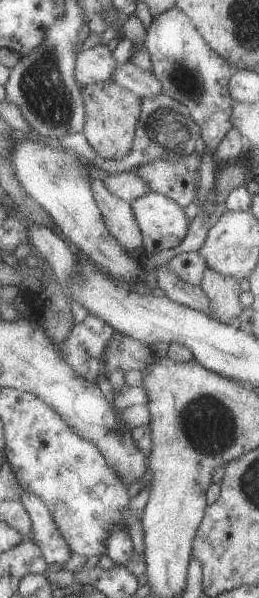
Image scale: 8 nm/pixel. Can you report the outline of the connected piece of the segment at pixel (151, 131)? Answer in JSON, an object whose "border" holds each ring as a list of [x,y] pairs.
{"border":[[[163,93],[151,97],[140,98],[140,114],[133,134],[132,144],[129,153],[120,160],[106,160],[100,158],[87,143],[82,132],[60,135],[60,147],[65,150],[75,152],[76,155],[85,160],[88,165],[97,165],[103,173],[117,173],[134,170],[142,163],[153,161],[154,159],[173,161],[179,156],[187,155],[195,150],[195,141],[200,136],[200,129],[191,119],[189,110],[185,105],[171,99]]]}

